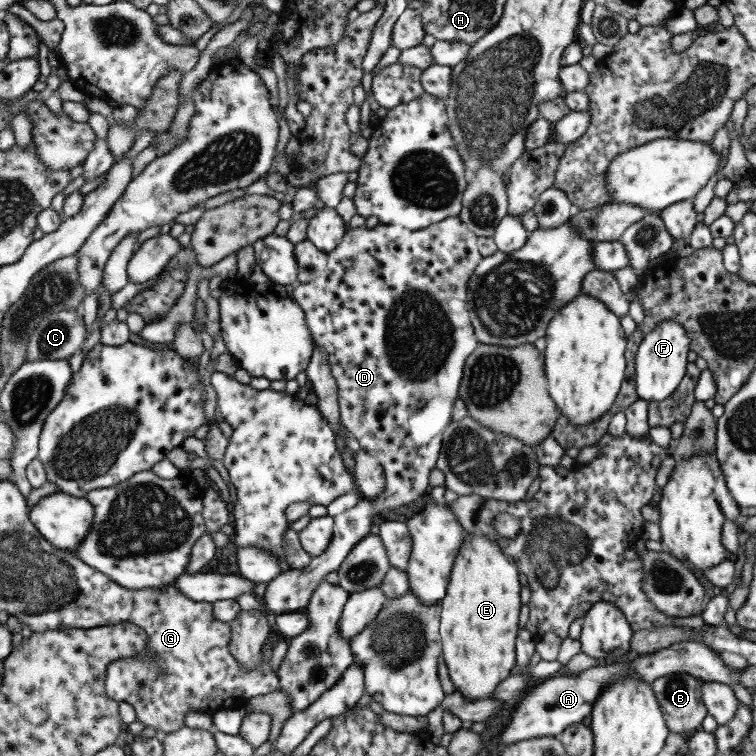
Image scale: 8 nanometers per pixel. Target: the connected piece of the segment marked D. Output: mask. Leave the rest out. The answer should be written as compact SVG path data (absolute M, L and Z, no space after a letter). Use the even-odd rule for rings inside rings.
M457 216L413 231L384 224L372 228L346 227L340 239L341 242L326 253L326 267L322 272L310 281L296 283L291 299L304 312L314 346L321 346L327 356L330 374L336 383L340 424L359 443L359 449L381 465L385 486L379 496L361 496L356 506L332 518L329 544L321 554L311 557L303 570L281 571L266 583L262 603L273 616L301 611L317 583L323 581L328 572L337 570L353 545L369 533L372 517L381 517L382 509L407 505L425 493L428 474L436 468L445 426L452 422L451 412L458 397L465 359L479 343L467 316L466 292L467 280L482 256L475 234Z

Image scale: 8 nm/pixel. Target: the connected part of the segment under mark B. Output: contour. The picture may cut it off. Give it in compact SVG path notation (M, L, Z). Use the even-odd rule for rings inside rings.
M679 672L653 679L651 689L669 731L688 735L699 729L701 720L707 716L701 701L701 682L701 679Z

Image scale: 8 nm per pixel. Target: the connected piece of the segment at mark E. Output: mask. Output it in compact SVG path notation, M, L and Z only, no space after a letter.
M463 531L463 541L453 559L445 594L439 602L438 633L448 677L455 690L465 699L491 698L491 691L511 674L511 668L515 666L514 642L518 630L517 614L521 606L519 590L522 587L517 576L519 571L507 560L495 539L489 539L481 532Z

